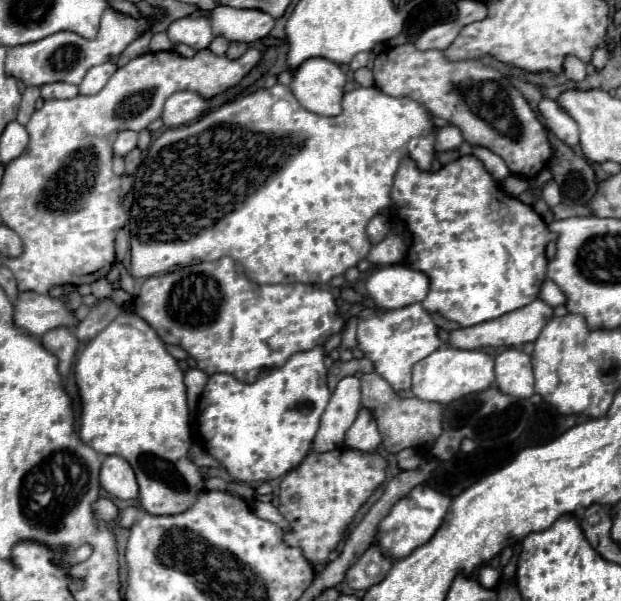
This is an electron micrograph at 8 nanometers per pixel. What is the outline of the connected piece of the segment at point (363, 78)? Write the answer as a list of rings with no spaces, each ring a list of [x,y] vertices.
[[[362,67],[358,71],[354,71],[354,79],[356,83],[360,83],[362,87],[372,87],[374,85],[374,77],[372,77],[372,71],[368,67]]]

